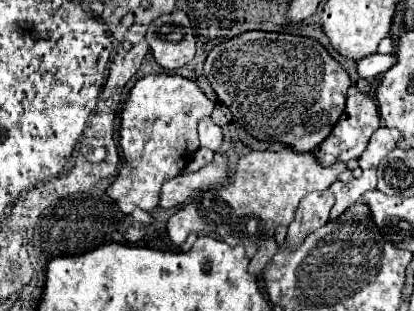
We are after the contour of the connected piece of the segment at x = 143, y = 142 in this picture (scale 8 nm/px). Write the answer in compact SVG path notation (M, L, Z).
M145 75L141 77L133 89L129 91L129 99L123 103L121 109L121 131L119 131L119 145L123 151L123 165L111 187L107 187L107 195L117 203L121 213L131 215L135 209L151 211L157 207L161 185L179 175L181 169L191 161L193 153L199 149L197 137L197 123L201 117L211 115L213 101L205 97L205 93L189 79L181 75Z

